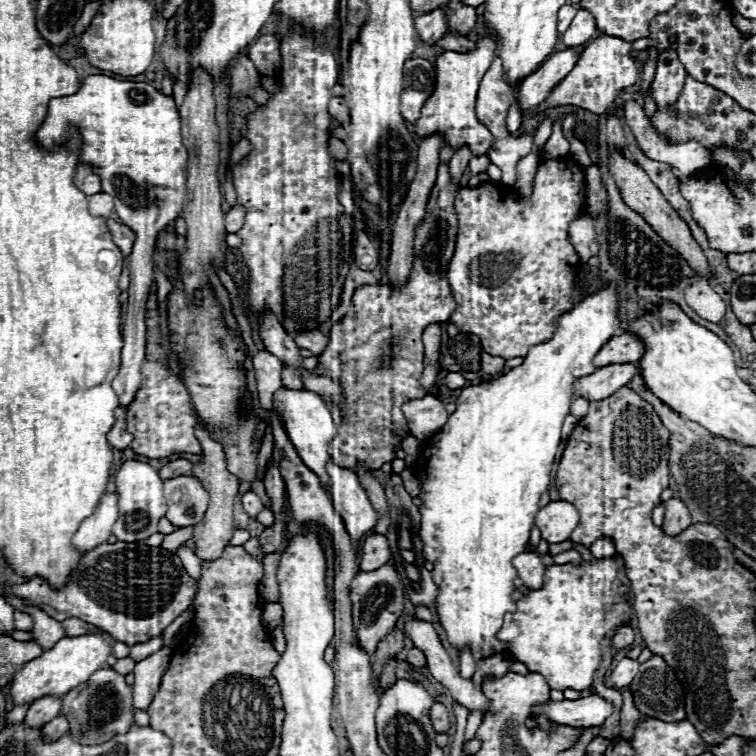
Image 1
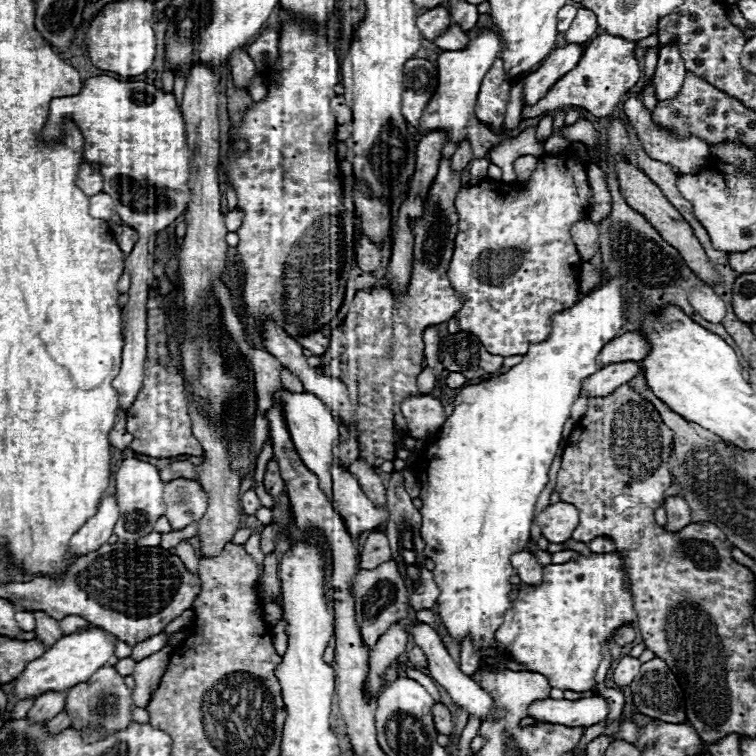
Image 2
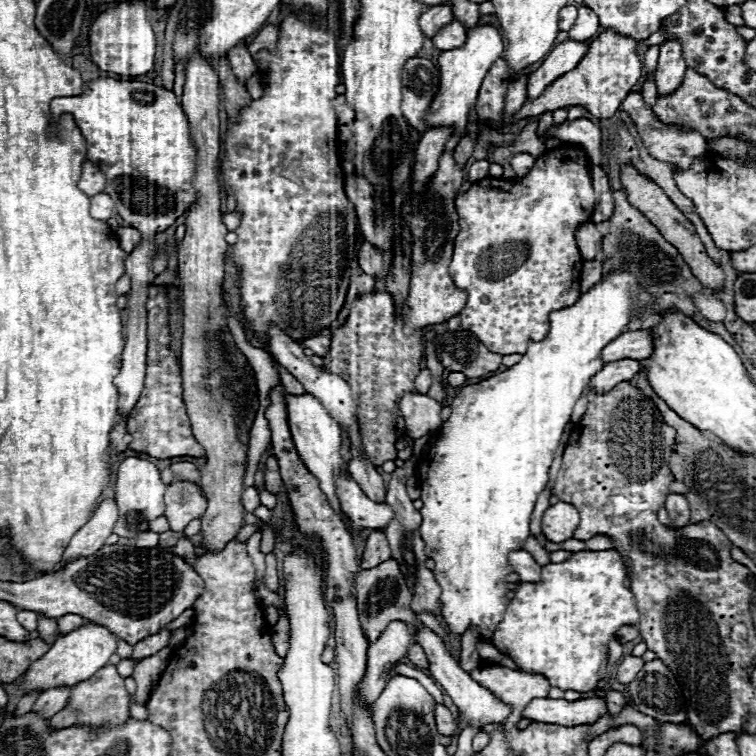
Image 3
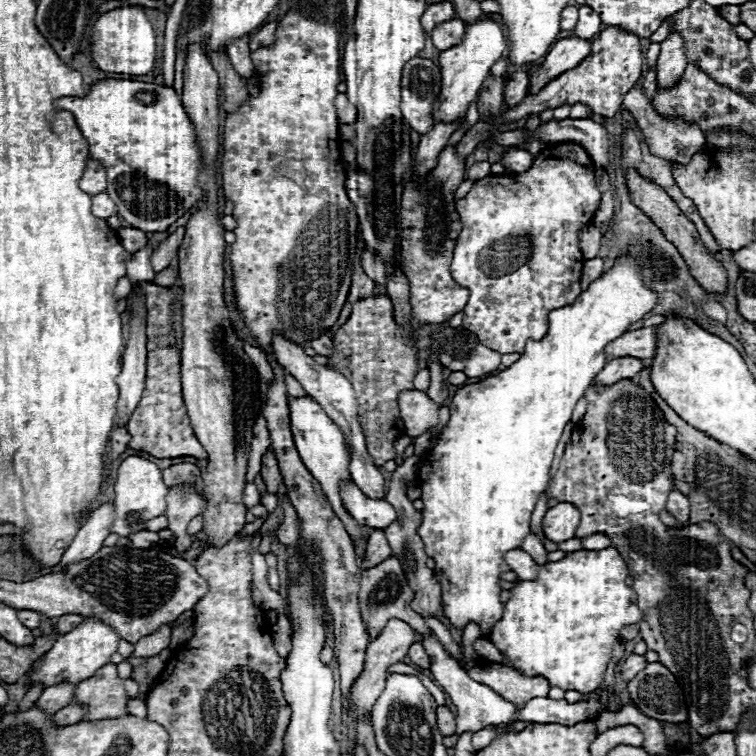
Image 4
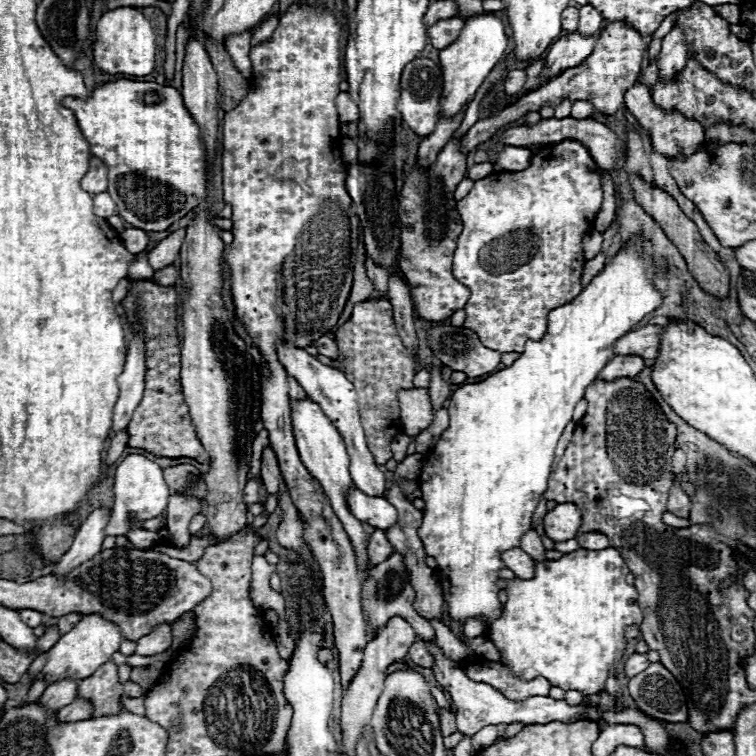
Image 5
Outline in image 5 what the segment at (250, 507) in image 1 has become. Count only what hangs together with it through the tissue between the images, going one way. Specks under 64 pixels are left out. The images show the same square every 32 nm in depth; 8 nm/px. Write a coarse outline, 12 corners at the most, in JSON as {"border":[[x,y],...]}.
{"border":[[248,480],[244,490],[244,502],[258,502],[258,480]]}

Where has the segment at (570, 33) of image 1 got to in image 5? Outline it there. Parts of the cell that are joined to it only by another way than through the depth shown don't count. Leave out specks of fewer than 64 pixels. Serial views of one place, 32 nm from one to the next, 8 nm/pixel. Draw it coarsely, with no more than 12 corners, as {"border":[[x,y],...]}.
{"border":[[594,6],[580,8],[580,34],[600,32],[604,18]]}

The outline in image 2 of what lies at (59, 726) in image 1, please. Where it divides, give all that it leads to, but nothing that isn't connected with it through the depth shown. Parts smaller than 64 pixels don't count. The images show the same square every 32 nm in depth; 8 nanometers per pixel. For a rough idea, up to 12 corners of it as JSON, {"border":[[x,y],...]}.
{"border":[[66,710],[48,722],[50,734],[70,728],[72,716]]}

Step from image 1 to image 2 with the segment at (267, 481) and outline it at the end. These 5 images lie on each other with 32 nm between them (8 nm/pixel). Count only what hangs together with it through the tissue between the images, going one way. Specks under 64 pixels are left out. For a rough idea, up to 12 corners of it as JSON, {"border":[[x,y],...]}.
{"border":[[272,458],[266,466],[264,486],[280,502],[278,494],[284,482],[278,462]]}

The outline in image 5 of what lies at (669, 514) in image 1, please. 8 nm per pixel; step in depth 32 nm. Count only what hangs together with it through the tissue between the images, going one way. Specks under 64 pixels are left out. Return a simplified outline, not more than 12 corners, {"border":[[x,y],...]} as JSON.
{"border":[[678,474],[670,488],[668,512],[688,518],[692,502],[682,490],[686,474]]}

